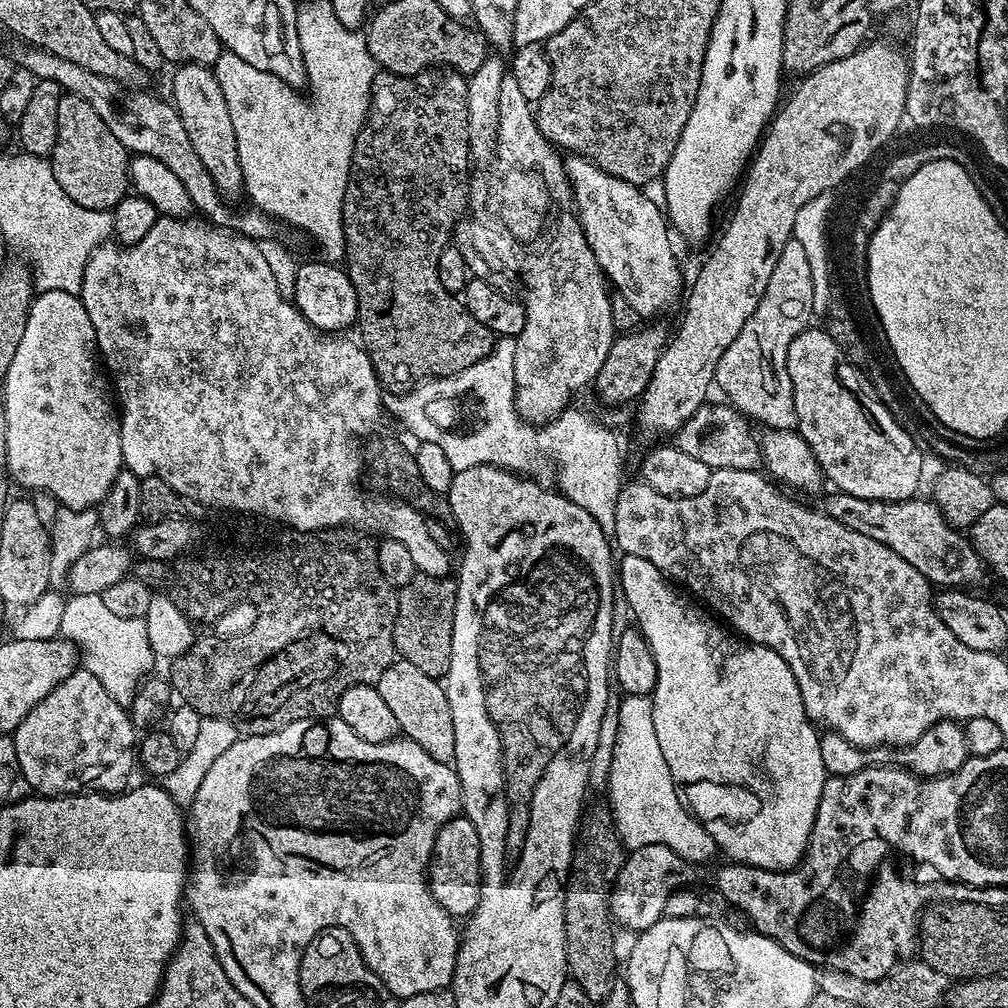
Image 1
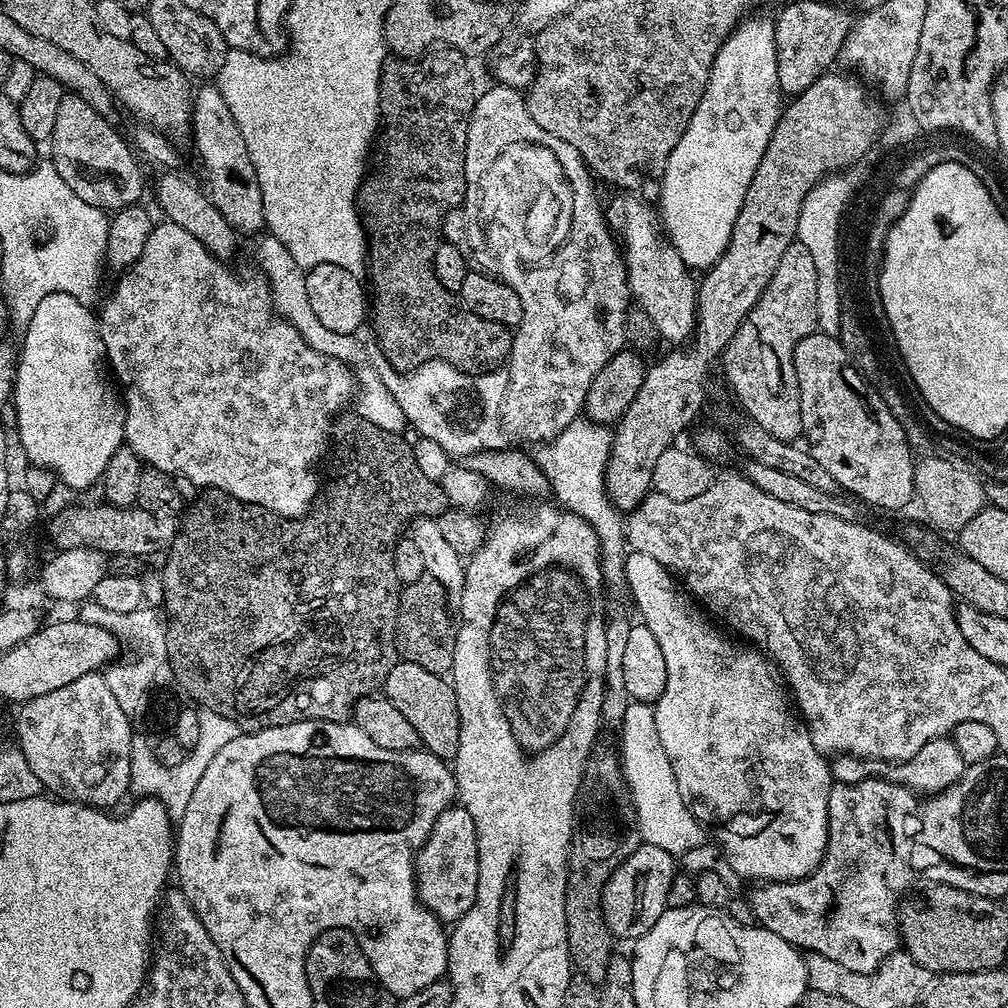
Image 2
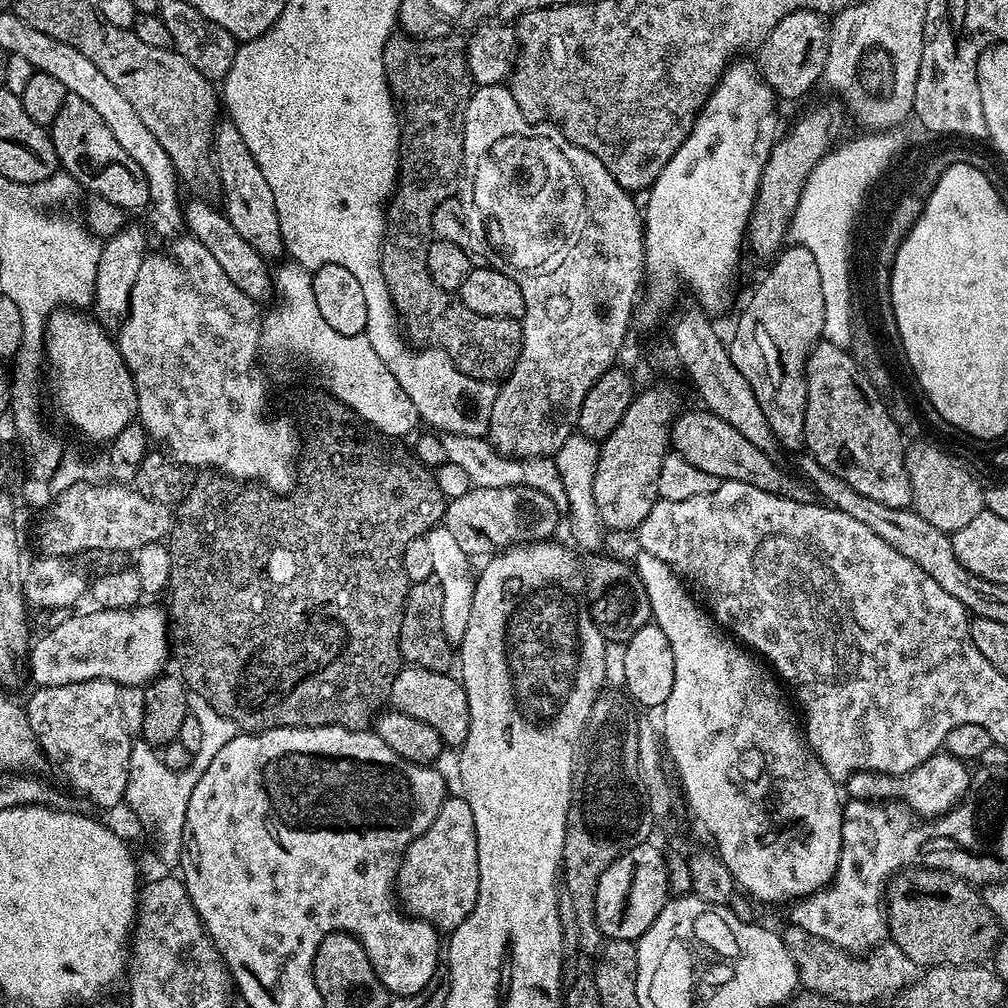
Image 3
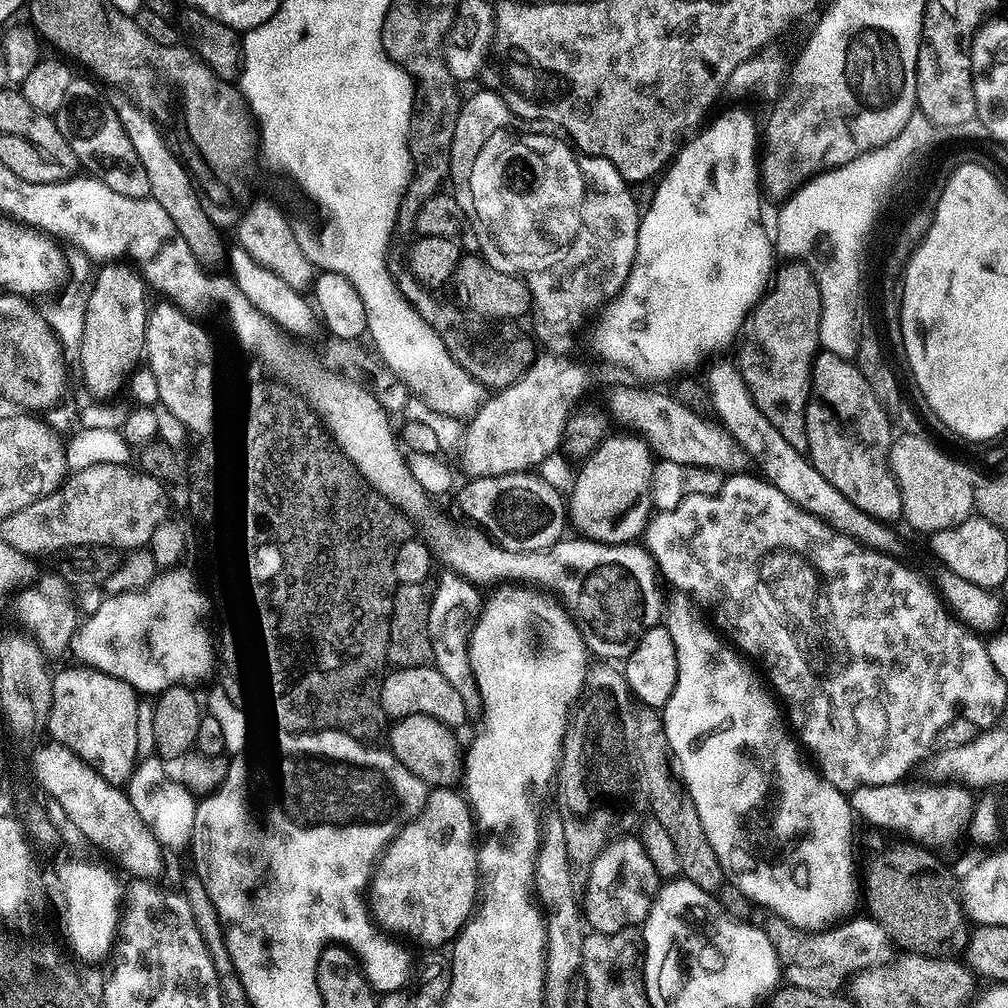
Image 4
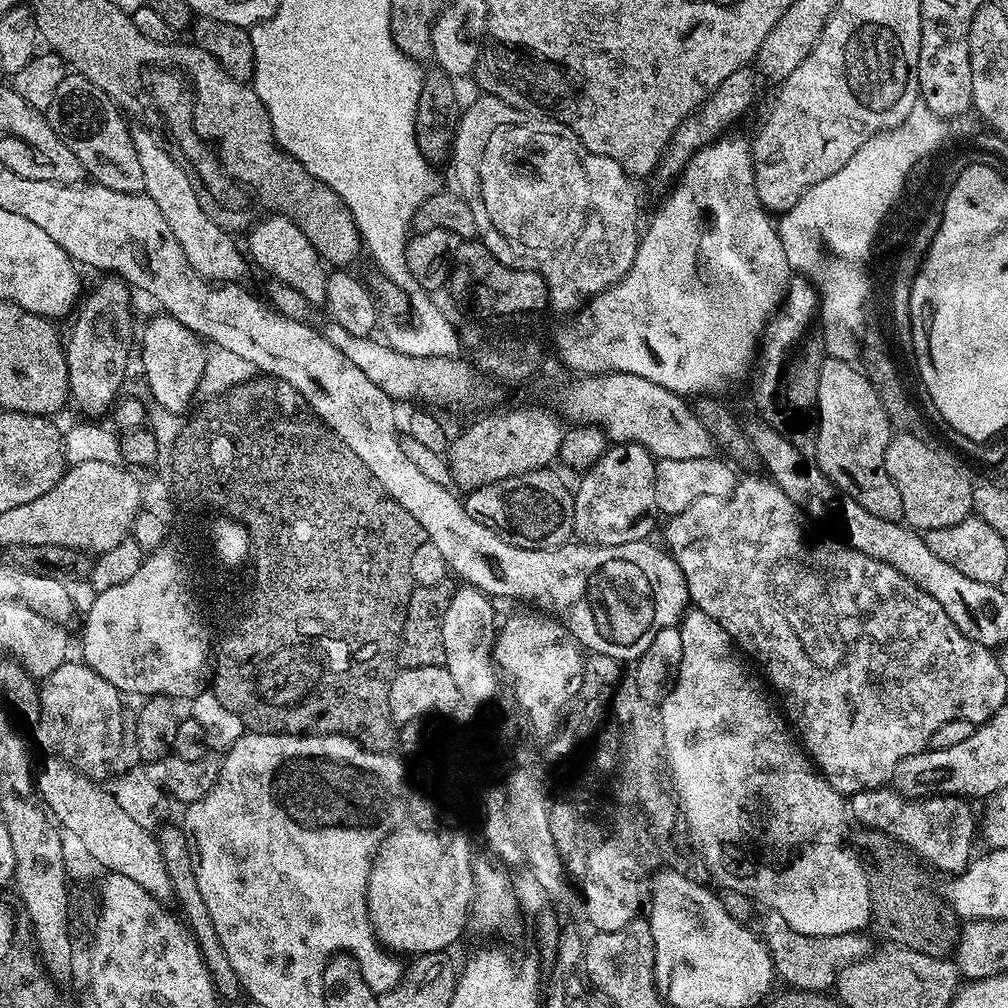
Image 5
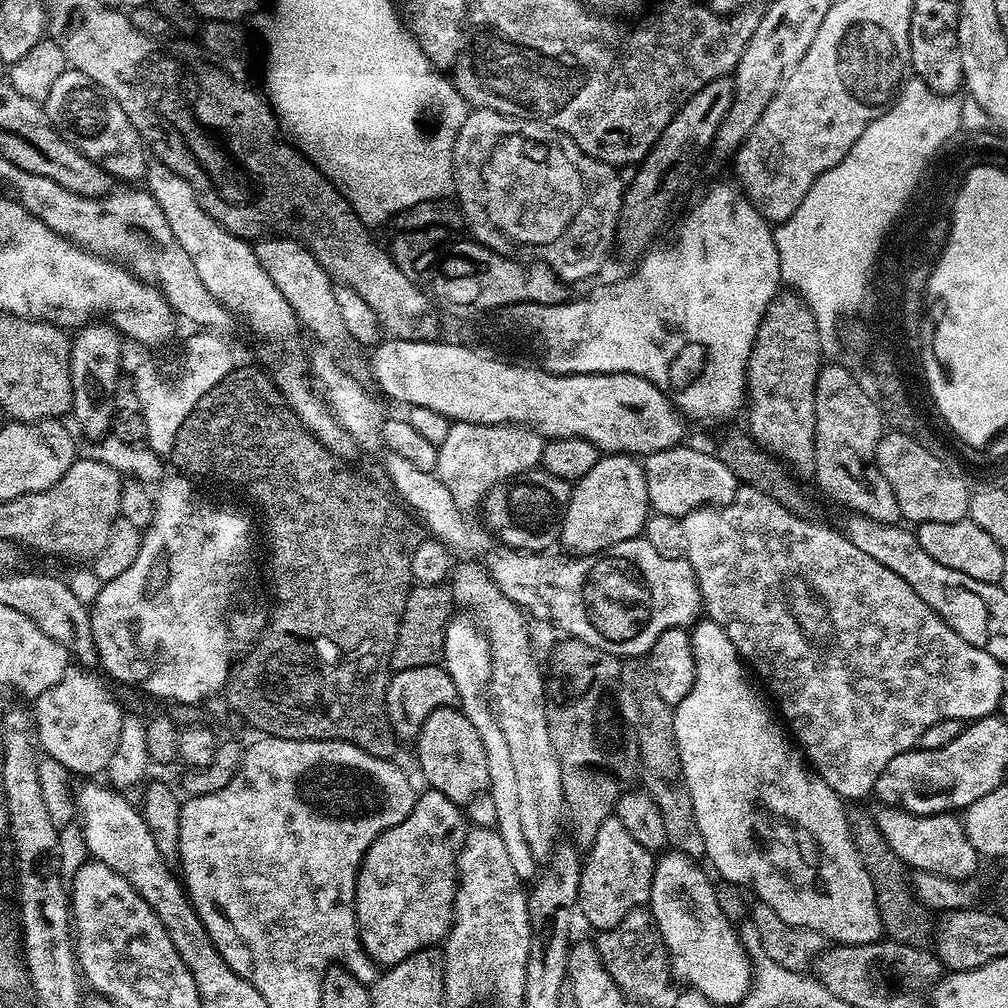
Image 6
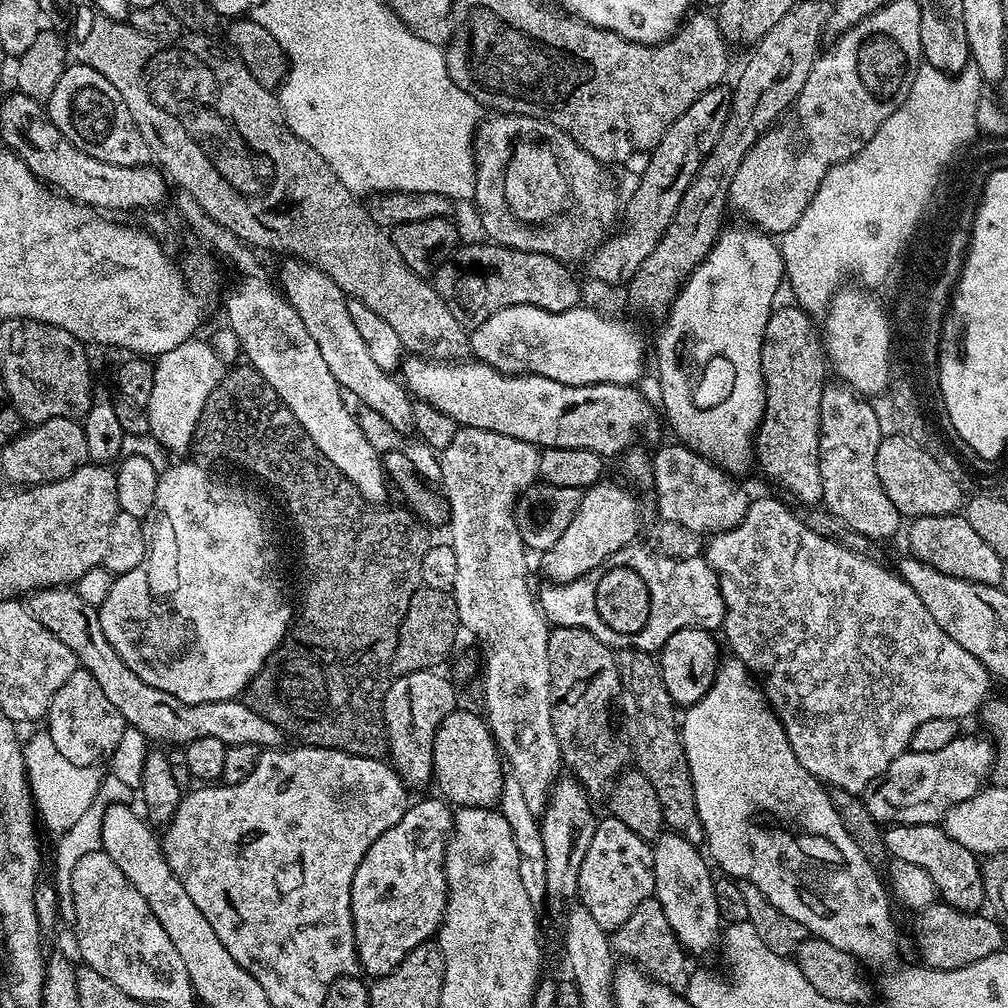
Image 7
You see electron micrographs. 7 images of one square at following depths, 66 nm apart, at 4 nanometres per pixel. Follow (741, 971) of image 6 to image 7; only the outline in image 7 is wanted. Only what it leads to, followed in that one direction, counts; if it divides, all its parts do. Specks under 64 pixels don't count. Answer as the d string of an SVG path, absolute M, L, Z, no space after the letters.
M671 830L665 831L654 841L652 853L654 854L654 882L656 883L654 899L662 906L662 910L666 910L666 922L670 922L670 930L674 930L680 945L693 957L710 951L715 944L717 947L722 936L722 921L715 902L714 872L705 853L697 845L691 844L689 840Z

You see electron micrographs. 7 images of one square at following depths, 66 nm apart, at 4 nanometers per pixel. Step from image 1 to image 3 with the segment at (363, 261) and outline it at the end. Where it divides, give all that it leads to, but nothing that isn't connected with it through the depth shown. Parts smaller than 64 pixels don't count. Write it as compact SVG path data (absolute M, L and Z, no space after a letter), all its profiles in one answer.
M396 34L383 41L382 51L384 53L384 73L388 79L388 89L392 92L392 99L398 105L398 115L400 118L400 170L396 177L396 190L392 194L391 200L386 205L384 213L384 240L381 243L381 268L382 277L385 279L386 286L389 288L389 296L392 299L393 306L396 308L396 315L399 323L402 325L403 331L406 333L409 341L417 340L420 346L430 348L441 348L451 358L454 366L457 367L462 374L468 375L472 379L500 382L503 381L509 374L512 373L512 368L520 360L520 347L522 346L522 330L520 329L520 320L511 320L510 318L502 318L501 316L479 316L474 310L470 310L470 306L466 306L460 300L459 295L442 290L442 286L438 286L438 282L434 282L434 278L430 278L430 270L426 266L426 254L428 247L432 245L434 233L432 230L432 215L438 209L438 204L457 195L456 183L459 185L462 180L462 169L464 167L464 115L466 114L466 106L470 102L474 91L474 83L472 84L472 76L468 73L469 61L466 59L465 53L456 49L452 44L442 46L442 43L437 43L433 39L428 39L421 43L409 43L403 34Z

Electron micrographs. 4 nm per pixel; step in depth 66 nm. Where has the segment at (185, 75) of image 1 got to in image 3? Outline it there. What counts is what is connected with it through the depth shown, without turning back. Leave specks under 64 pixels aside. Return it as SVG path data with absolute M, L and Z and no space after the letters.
M224 118L217 123L212 129L212 165L216 167L216 173L220 179L220 187L222 189L223 211L228 216L231 225L241 234L254 248L260 252L262 257L270 258L276 256L279 252L283 253L286 248L286 242L280 233L280 223L278 222L278 214L274 210L274 194L270 191L270 185L266 182L266 177L262 175L262 170L258 170L258 162L254 162L254 158L250 154L250 150L246 150L246 142L242 142L242 134L238 134L238 130L233 126L232 121Z

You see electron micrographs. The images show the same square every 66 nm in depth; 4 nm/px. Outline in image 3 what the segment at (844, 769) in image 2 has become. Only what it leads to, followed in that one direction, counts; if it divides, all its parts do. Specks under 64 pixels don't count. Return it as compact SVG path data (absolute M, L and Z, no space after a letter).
M938 751L926 758L914 770L901 776L891 776L881 772L855 772L846 781L847 795L854 800L874 800L877 802L896 801L907 804L921 818L935 818L955 808L972 787L972 772L965 761L954 758L946 751Z

